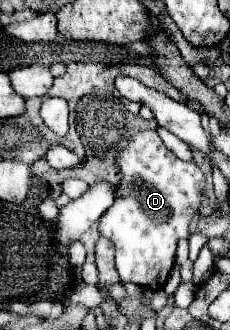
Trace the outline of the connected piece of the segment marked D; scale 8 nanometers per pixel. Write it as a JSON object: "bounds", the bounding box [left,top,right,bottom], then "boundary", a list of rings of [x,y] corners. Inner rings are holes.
{"bounds":[100,130,204,290],"boundary":[[[152,130],[138,132],[118,154],[122,180],[114,204],[100,218],[100,234],[116,246],[120,282],[160,290],[174,266],[176,242],[188,238],[188,226],[204,198],[204,174],[192,162],[176,158]]]}

